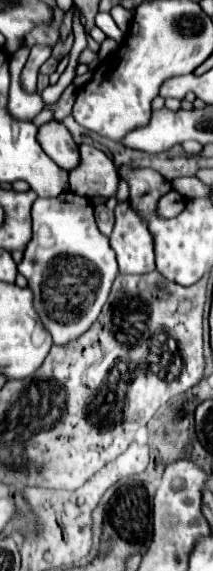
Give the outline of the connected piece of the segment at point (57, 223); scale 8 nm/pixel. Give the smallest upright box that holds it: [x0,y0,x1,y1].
[17,190,117,344]

